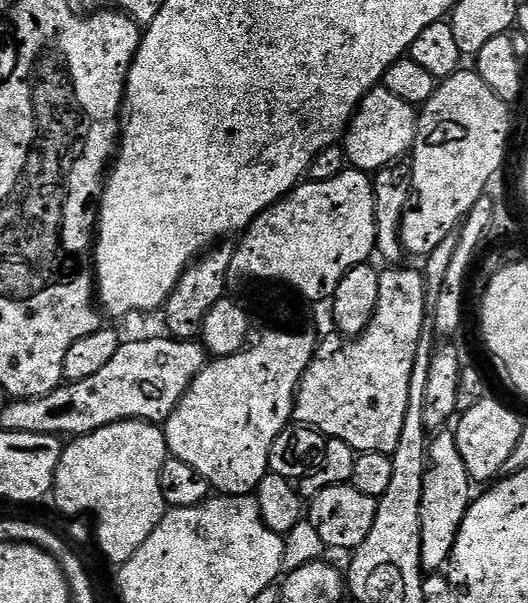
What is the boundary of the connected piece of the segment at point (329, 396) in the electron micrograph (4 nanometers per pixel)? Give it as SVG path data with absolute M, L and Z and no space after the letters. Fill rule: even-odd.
M392 265L380 271L378 305L360 334L345 337L331 333L317 342L314 357L296 390L295 422L302 427L312 427L328 439L342 441L357 453L373 451L393 455L398 447L403 421L406 420L410 377L426 315L426 285L423 274L417 268L415 271L412 267L404 266Z

